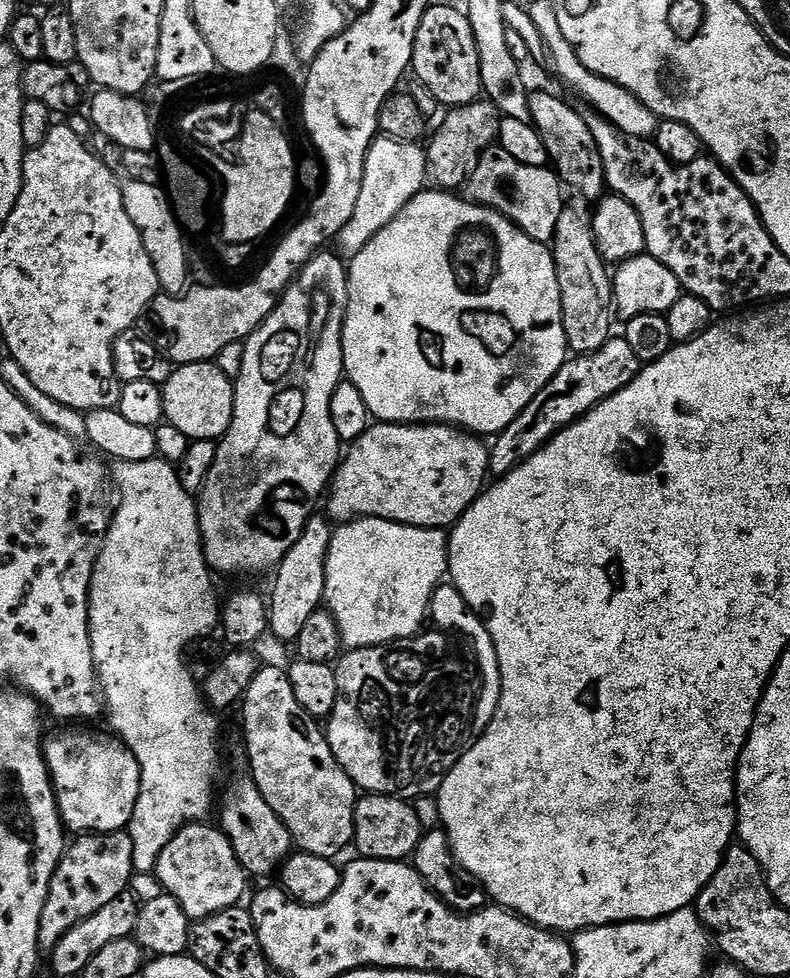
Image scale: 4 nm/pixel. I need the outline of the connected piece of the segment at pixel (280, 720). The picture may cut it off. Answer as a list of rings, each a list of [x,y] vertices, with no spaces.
[[[261,667],[242,699],[248,764],[262,798],[288,827],[295,847],[311,855],[336,858],[354,840],[356,783],[338,766],[327,735],[294,698],[287,671]]]

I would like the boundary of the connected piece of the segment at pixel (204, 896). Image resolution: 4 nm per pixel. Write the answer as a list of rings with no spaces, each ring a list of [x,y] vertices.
[[[189,822],[177,832],[173,840],[164,847],[162,854],[156,859],[154,876],[160,879],[160,884],[167,895],[173,896],[180,903],[189,921],[195,922],[210,914],[218,914],[227,908],[235,908],[244,896],[244,880],[246,873],[235,856],[234,846],[219,827],[211,828],[208,822]]]

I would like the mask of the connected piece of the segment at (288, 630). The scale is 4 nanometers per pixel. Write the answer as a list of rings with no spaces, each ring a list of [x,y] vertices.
[[[313,514],[306,522],[298,542],[290,546],[290,550],[281,558],[275,569],[276,581],[272,584],[272,600],[270,596],[266,611],[268,628],[280,640],[296,642],[310,616],[319,611],[325,603],[327,552],[333,531],[333,525],[327,515]]]

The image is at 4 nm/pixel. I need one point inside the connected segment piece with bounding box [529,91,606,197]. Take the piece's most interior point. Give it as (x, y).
(570, 145)

